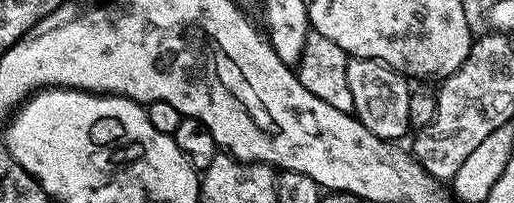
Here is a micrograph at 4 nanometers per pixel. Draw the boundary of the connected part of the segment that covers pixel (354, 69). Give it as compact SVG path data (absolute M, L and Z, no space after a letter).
M350 58L347 65L347 85L351 85L353 98L352 114L359 122L367 125L371 133L380 139L401 141L405 134L411 131L409 114L411 113L410 80L400 71L381 63L377 59Z

